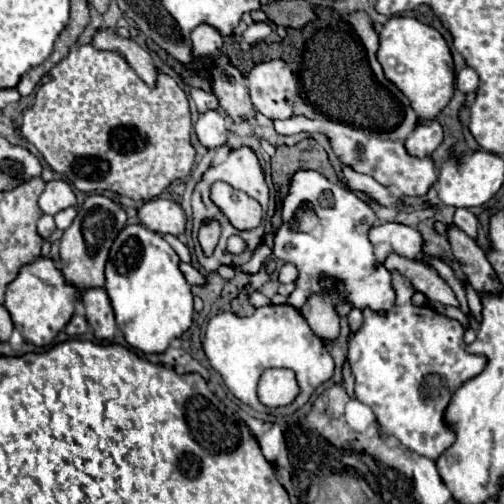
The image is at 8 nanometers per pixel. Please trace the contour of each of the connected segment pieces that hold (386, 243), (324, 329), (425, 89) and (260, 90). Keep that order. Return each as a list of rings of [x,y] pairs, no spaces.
[[[389,222],[381,226],[373,226],[369,232],[369,240],[381,264],[391,252],[405,256],[409,260],[415,260],[421,252],[421,234],[403,224]]]
[[[321,280],[321,290],[329,292],[315,292],[309,296],[305,306],[301,308],[301,314],[305,316],[307,324],[311,326],[313,334],[321,340],[335,340],[339,336],[339,316],[335,312],[335,300],[337,294],[333,292],[333,282],[331,280]]]
[[[403,16],[389,18],[379,36],[381,46],[377,60],[381,62],[385,76],[409,98],[413,110],[419,114],[419,122],[433,120],[449,104],[455,90],[455,66],[445,38],[417,18]]]
[[[283,60],[257,64],[247,80],[253,106],[267,118],[289,118],[297,94],[297,78]]]

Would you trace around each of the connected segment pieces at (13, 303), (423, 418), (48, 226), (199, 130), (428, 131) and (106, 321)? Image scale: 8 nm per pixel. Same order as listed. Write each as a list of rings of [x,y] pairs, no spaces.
[[[37,258],[33,264],[29,266],[23,266],[19,276],[9,284],[7,292],[5,292],[5,308],[13,320],[13,326],[17,330],[21,330],[21,336],[25,340],[29,340],[31,344],[35,346],[49,346],[53,342],[53,338],[63,330],[63,326],[71,320],[73,312],[75,312],[75,304],[79,302],[79,292],[77,288],[69,286],[65,280],[63,280],[63,274],[55,268],[53,260],[51,258]]]
[[[393,272],[393,288],[397,292],[395,306],[385,314],[363,310],[363,326],[349,342],[349,364],[355,376],[355,396],[359,402],[367,404],[373,410],[379,428],[387,436],[395,436],[407,450],[413,450],[419,456],[437,460],[437,456],[441,456],[441,452],[445,452],[455,442],[455,434],[447,428],[443,420],[445,408],[453,392],[463,382],[483,372],[487,360],[483,356],[465,352],[465,330],[457,320],[449,320],[447,316],[441,316],[435,310],[421,310],[413,306],[411,294],[415,288],[399,272]]]
[[[41,216],[39,222],[37,222],[37,232],[39,232],[39,236],[41,236],[43,240],[49,240],[49,236],[53,234],[53,230],[55,230],[53,218],[51,218],[51,216]]]
[[[205,112],[199,116],[195,124],[195,134],[207,150],[213,150],[217,146],[223,146],[227,142],[227,126],[225,116],[221,112]]]
[[[433,120],[431,124],[419,124],[415,132],[405,140],[405,148],[409,150],[409,154],[423,158],[433,154],[441,142],[443,142],[443,128],[437,120]]]
[[[103,288],[85,290],[81,296],[81,302],[85,306],[85,318],[95,332],[95,338],[111,340],[117,330],[117,322],[115,322],[107,292]]]

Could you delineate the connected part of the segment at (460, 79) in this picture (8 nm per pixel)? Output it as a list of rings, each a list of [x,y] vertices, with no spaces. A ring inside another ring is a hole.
[[[465,66],[459,74],[457,74],[457,88],[463,92],[463,94],[469,94],[469,92],[475,92],[479,86],[479,76],[473,68]]]

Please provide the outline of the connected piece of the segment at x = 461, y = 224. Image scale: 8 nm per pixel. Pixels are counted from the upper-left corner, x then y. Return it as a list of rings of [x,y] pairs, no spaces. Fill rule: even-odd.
[[[465,208],[457,210],[453,222],[455,222],[455,226],[461,228],[469,238],[477,238],[477,218],[475,218],[469,210],[465,210]]]

